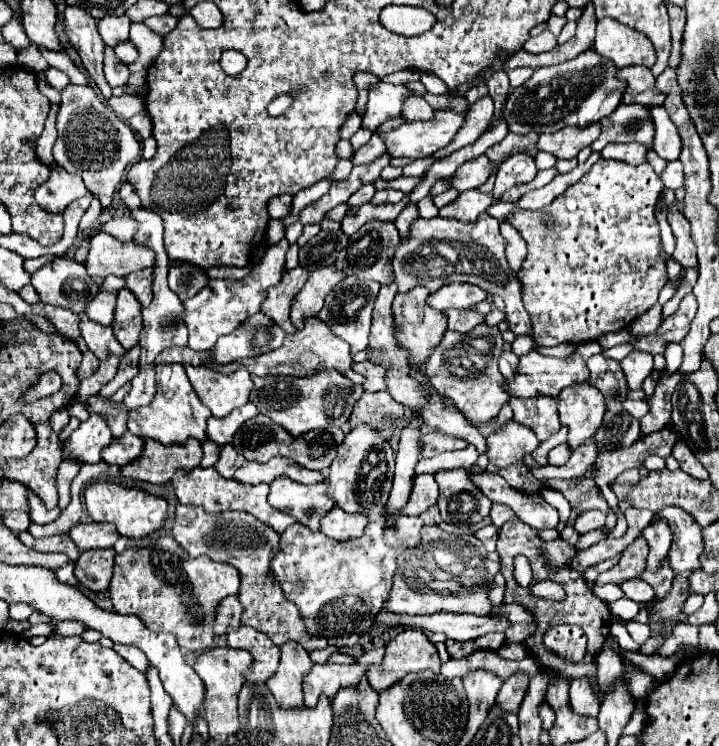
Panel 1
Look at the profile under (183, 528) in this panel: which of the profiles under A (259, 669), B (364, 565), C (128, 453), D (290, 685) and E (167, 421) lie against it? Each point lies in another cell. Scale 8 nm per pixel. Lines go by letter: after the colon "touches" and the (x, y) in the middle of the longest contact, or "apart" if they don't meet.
A: touches (262, 632)
B: touches (276, 552)
C: apart
D: touches (295, 642)
E: apart

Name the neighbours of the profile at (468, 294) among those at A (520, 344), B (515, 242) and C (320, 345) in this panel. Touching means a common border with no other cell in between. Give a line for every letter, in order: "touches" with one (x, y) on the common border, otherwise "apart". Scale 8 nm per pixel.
A: apart
B: apart
C: apart

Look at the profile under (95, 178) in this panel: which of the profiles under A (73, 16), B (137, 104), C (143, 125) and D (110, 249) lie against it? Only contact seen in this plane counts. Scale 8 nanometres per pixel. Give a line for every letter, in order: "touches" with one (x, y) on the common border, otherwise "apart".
A: touches (99, 92)
B: touches (115, 111)
C: touches (133, 130)
D: apart

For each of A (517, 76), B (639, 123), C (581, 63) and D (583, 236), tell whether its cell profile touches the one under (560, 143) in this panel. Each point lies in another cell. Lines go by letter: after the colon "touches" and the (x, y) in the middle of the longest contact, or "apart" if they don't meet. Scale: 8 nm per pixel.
A: apart
B: touches (599, 133)
C: touches (568, 126)
D: apart

